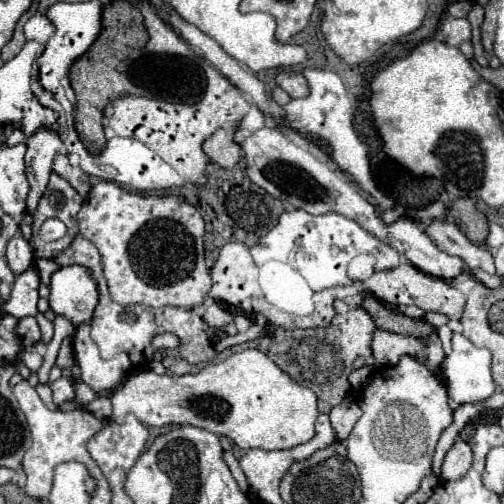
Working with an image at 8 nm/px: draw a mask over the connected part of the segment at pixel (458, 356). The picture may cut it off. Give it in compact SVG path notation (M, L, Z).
M455 335L453 337L453 351L441 363L441 377L447 379L447 393L457 403L481 403L495 393L495 383L491 377L491 353L489 349L475 347L467 337Z

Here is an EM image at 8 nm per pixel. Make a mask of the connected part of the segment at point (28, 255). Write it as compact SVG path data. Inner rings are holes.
M15 235L7 247L7 259L9 259L9 267L15 273L23 273L33 259L31 243L23 235Z

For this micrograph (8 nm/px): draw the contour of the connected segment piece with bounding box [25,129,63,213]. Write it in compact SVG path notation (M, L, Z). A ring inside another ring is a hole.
M41 129L25 139L27 155L25 155L25 173L29 181L29 197L27 197L27 211L33 213L37 207L37 201L41 199L41 193L45 191L51 175L51 165L59 149L63 147L63 141L57 131L53 129Z

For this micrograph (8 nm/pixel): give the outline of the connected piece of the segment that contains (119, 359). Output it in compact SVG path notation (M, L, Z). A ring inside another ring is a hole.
M85 321L77 327L73 337L73 353L77 365L81 367L83 383L87 383L95 391L113 389L121 381L121 377L129 371L131 359L127 353L121 353L111 361L101 359L99 349L91 339L89 331L91 331L91 323Z

